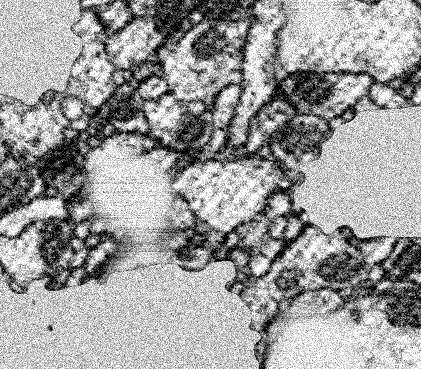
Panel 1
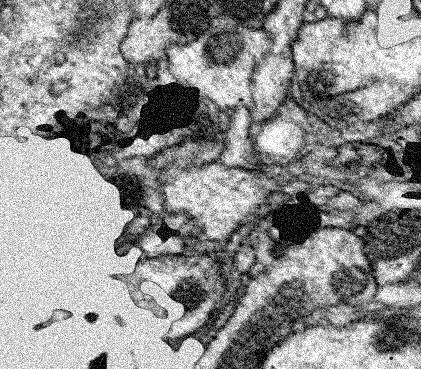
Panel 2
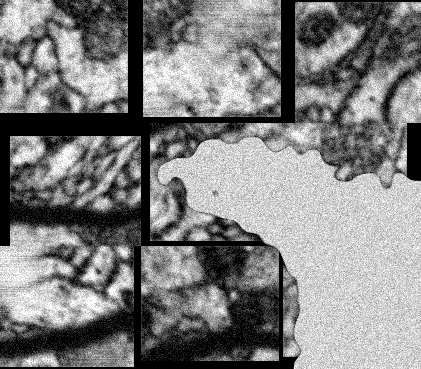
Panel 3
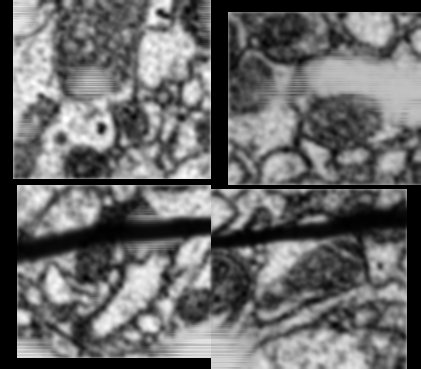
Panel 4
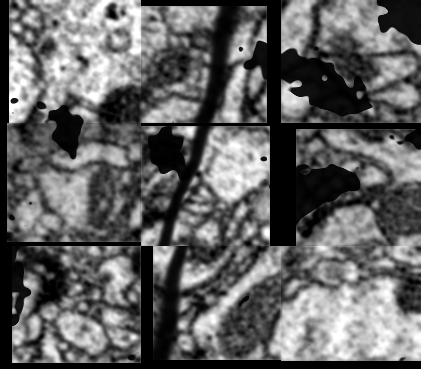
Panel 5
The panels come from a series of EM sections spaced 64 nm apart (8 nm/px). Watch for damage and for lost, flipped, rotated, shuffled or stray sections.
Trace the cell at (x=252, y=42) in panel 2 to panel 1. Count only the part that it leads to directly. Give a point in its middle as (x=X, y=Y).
(x=206, y=62)

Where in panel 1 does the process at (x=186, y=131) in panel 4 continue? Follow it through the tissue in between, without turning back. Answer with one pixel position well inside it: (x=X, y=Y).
(x=180, y=126)

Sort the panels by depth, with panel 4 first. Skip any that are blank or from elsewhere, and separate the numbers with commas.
4, 3, 2, 5, 1

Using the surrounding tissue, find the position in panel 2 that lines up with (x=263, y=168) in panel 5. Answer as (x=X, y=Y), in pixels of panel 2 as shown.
(x=256, y=203)

